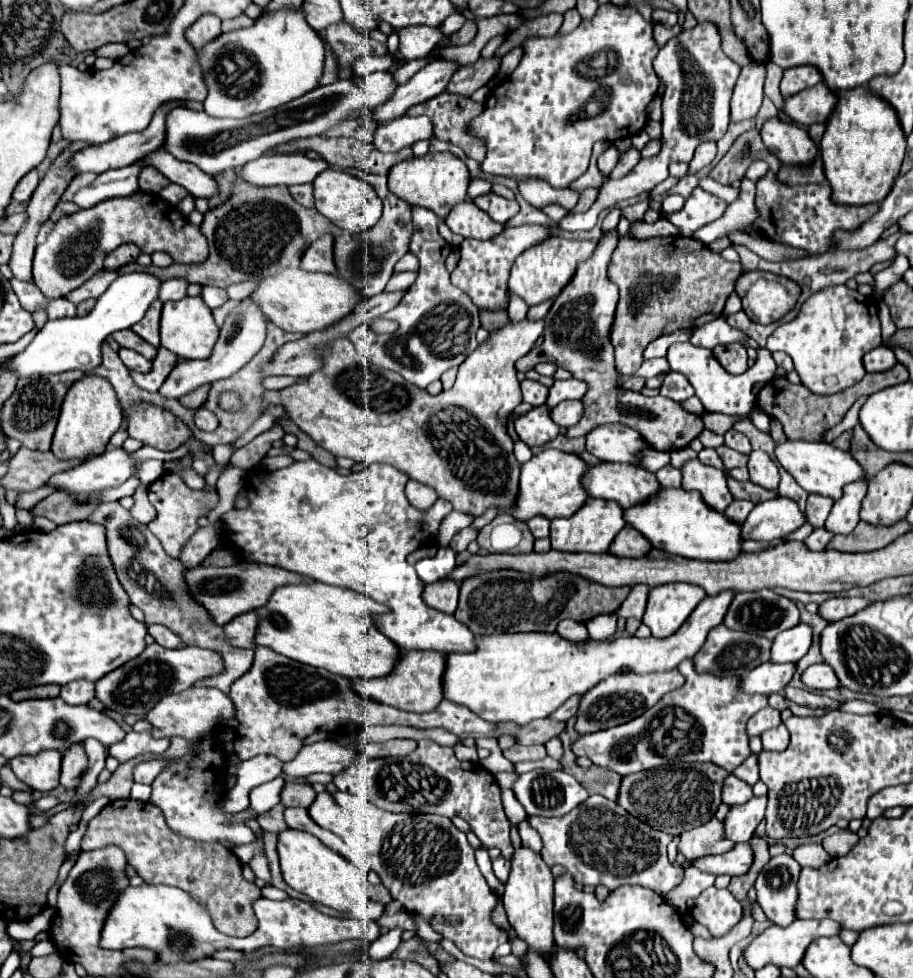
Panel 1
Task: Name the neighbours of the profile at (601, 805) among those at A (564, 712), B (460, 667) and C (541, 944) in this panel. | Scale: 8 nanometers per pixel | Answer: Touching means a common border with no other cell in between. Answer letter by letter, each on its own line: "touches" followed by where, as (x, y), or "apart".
A: apart
B: apart
C: touches (544, 861)

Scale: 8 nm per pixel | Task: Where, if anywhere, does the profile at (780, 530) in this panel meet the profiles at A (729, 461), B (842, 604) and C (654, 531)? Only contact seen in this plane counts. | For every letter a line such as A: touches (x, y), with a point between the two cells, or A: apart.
A: apart
B: apart
C: touches (740, 533)

